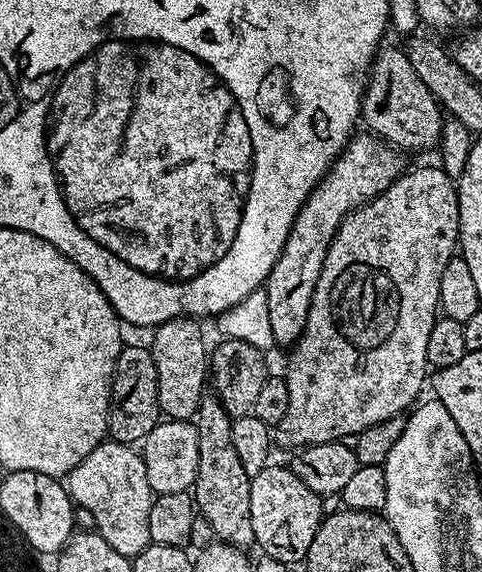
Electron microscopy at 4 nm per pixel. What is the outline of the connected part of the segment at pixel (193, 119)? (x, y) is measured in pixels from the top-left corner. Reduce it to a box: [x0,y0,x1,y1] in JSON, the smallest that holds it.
[41,36,257,288]

